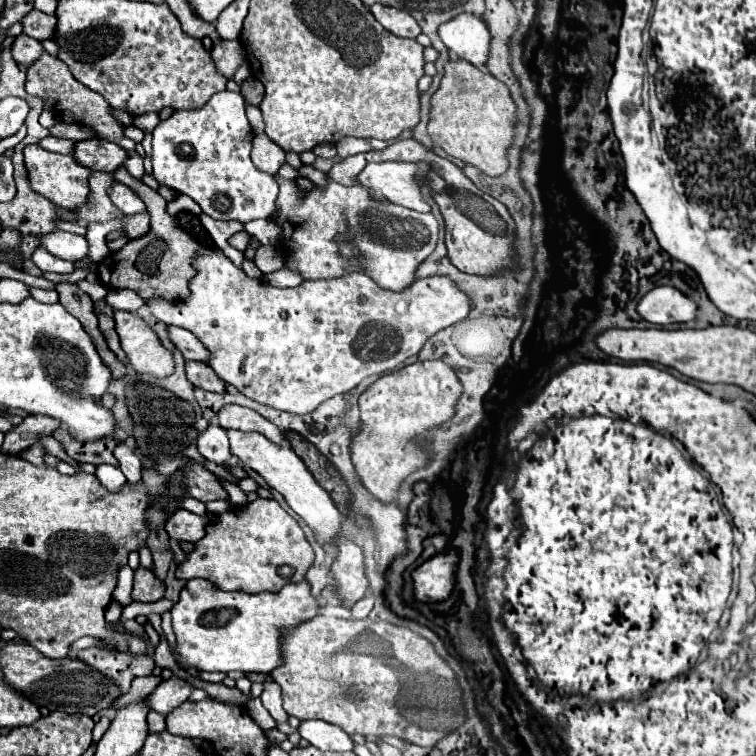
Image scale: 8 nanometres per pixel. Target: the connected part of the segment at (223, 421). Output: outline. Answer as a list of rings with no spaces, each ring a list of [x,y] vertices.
[[[226,405],[216,423],[222,427],[222,429],[240,429],[240,431],[258,431],[258,433],[264,433],[272,443],[276,445],[282,445],[282,447],[290,447],[288,439],[284,437],[284,433],[272,425],[268,419],[264,419],[260,413],[248,409],[248,407],[240,407],[240,405]]]

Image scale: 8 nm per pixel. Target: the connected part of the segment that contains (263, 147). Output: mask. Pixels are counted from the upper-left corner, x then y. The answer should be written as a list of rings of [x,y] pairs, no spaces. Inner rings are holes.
[[[260,133],[252,141],[252,163],[258,171],[276,175],[278,169],[286,163],[286,153],[274,141],[270,141],[266,133]]]

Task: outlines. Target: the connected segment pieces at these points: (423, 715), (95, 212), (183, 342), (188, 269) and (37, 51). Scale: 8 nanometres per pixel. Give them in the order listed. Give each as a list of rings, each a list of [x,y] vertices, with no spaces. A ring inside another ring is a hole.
[[[318,615],[312,621],[298,625],[298,629],[292,629],[292,633],[284,637],[284,659],[286,663],[274,669],[270,675],[282,687],[286,713],[298,717],[300,721],[322,719],[342,727],[348,735],[394,735],[422,747],[434,747],[440,739],[454,733],[466,721],[466,705],[452,667],[438,655],[428,639],[408,627],[398,627],[388,621],[346,621]]]
[[[96,175],[90,177],[90,197],[88,205],[82,205],[78,209],[78,215],[92,223],[92,221],[108,221],[120,217],[120,211],[112,205],[108,197],[108,185],[112,183],[112,175]]]
[[[170,327],[170,339],[176,343],[176,347],[182,351],[186,361],[202,361],[208,363],[210,351],[200,345],[200,341],[194,337],[194,333],[182,329],[182,327]]]
[[[120,167],[114,173],[114,179],[124,181],[124,185],[128,185],[130,189],[136,189],[136,193],[146,203],[146,209],[152,217],[152,227],[144,237],[130,239],[120,251],[110,253],[102,263],[98,263],[96,265],[98,281],[108,289],[132,289],[144,301],[152,301],[152,299],[158,299],[158,297],[168,301],[168,303],[186,301],[190,297],[188,283],[196,275],[196,269],[194,269],[192,263],[202,249],[200,243],[194,241],[178,225],[176,217],[166,213],[164,199],[156,191],[152,191],[148,185],[144,185],[142,181],[136,181],[134,177],[130,177],[124,167]],[[110,277],[116,277],[116,279],[110,279]]]
[[[20,35],[20,37],[16,37],[16,41],[14,41],[14,45],[12,45],[12,55],[14,55],[14,59],[16,61],[20,61],[22,65],[32,65],[40,55],[44,53],[44,47],[42,47],[42,43],[40,41],[36,41],[36,39],[32,39],[32,37],[28,37],[28,35]]]

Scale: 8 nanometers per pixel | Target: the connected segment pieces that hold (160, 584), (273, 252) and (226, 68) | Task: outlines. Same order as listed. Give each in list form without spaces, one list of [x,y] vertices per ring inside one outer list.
[[[138,567],[138,571],[134,573],[134,591],[132,591],[134,601],[154,603],[164,597],[164,591],[166,591],[164,581],[160,581],[152,571]]]
[[[258,245],[256,247],[256,267],[266,275],[272,271],[278,271],[284,267],[284,255],[280,251],[280,247],[272,247],[272,245]]]
[[[218,39],[212,47],[212,57],[216,61],[216,69],[220,73],[226,73],[228,79],[232,79],[236,69],[244,63],[246,53],[244,53],[244,47],[238,41]]]

